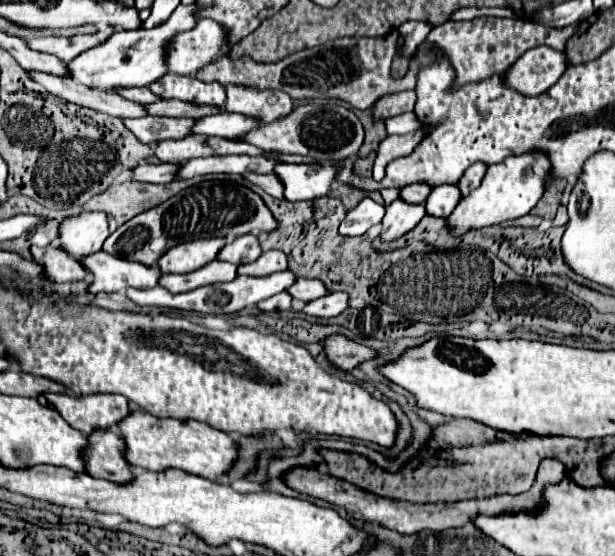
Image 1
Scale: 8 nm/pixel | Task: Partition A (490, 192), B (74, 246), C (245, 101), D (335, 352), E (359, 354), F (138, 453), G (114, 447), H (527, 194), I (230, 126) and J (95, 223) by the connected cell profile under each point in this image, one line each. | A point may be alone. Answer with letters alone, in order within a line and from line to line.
A H
B J
C
D E
F
G
I

